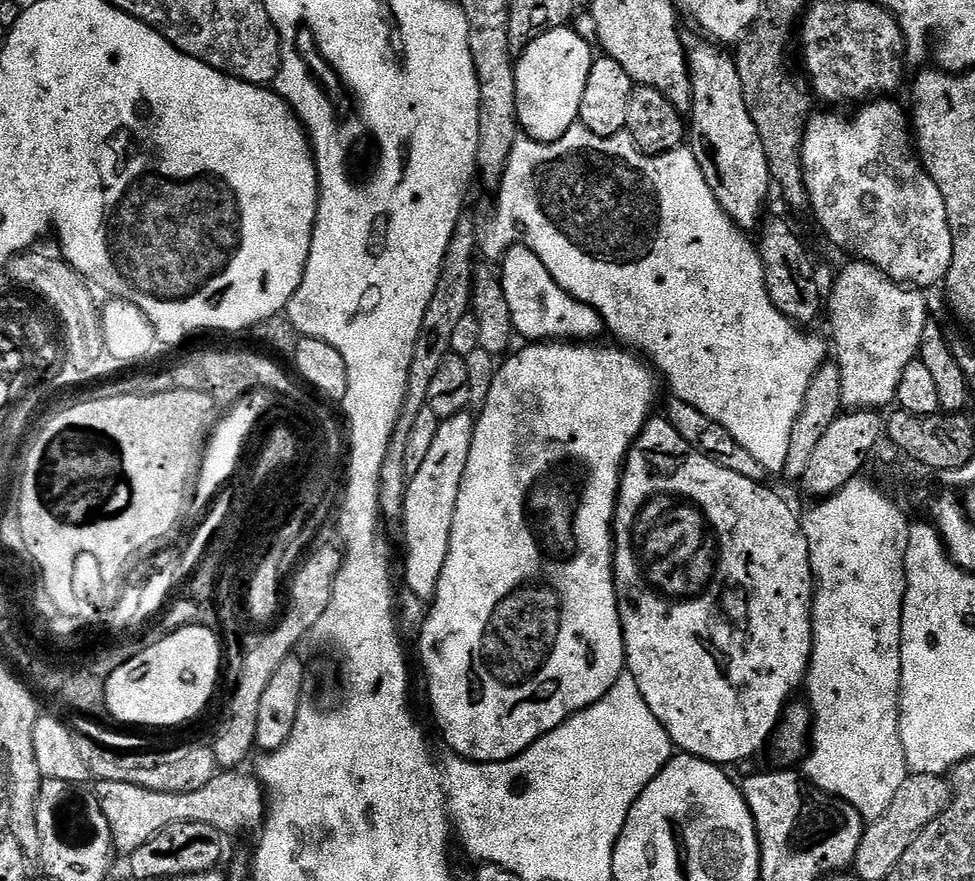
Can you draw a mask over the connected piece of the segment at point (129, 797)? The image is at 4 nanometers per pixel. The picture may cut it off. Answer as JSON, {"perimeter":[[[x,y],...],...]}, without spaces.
{"perimeter":[[[244,770],[217,771],[216,776],[202,786],[202,790],[193,792],[159,792],[134,786],[130,782],[102,780],[95,785],[94,795],[102,806],[102,814],[106,814],[113,849],[127,858],[134,854],[134,850],[146,846],[150,838],[175,824],[202,822],[206,826],[214,826],[214,830],[221,834],[228,835],[229,832],[232,836],[239,832],[255,833],[266,819],[266,792],[255,775],[247,776],[246,773]]]}

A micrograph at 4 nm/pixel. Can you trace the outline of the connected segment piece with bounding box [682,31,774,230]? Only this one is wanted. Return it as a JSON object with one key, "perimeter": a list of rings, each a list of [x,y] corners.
{"perimeter":[[[685,31],[682,36],[692,87],[690,151],[718,206],[722,206],[725,214],[741,230],[755,229],[765,215],[764,203],[768,200],[768,191],[774,188],[770,166],[766,166],[766,150],[762,150],[762,138],[758,138],[750,110],[746,110],[746,98],[742,98],[742,78],[738,78],[735,59],[729,53],[727,56],[724,53],[727,51],[719,43],[692,32]]]}

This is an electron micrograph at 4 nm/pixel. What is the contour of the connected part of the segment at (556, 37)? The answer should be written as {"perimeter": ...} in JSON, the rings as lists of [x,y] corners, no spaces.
{"perimeter":[[[575,27],[555,28],[530,42],[515,61],[516,101],[523,135],[543,144],[554,142],[577,124],[582,106],[582,93],[586,91],[586,78],[590,78],[594,59],[593,45],[584,40]]]}

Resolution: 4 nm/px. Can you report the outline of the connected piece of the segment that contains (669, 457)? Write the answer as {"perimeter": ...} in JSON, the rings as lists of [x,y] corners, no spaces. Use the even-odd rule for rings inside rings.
{"perimeter":[[[666,418],[659,419],[649,419],[644,429],[640,432],[639,438],[632,443],[632,450],[629,452],[627,460],[624,461],[624,471],[620,473],[620,491],[616,494],[616,514],[612,518],[612,539],[614,541],[612,576],[616,579],[616,601],[618,602],[618,614],[620,615],[620,625],[624,635],[626,670],[634,678],[634,682],[638,682],[638,690],[642,694],[642,698],[646,698],[646,706],[650,706],[650,710],[654,710],[654,718],[658,718],[658,722],[662,722],[666,734],[681,753],[697,756],[703,760],[709,760],[711,764],[719,764],[721,766],[740,764],[743,760],[750,759],[763,744],[765,747],[771,741],[772,734],[776,731],[780,721],[780,715],[783,714],[784,709],[790,703],[788,695],[799,684],[801,687],[805,683],[808,665],[812,663],[812,598],[814,595],[814,581],[812,579],[810,558],[808,557],[806,534],[804,533],[801,517],[798,518],[792,513],[791,506],[778,493],[771,492],[768,488],[763,488],[765,485],[761,481],[742,478],[742,474],[734,474],[734,470],[726,470],[726,466],[718,466],[718,462],[713,460],[711,456],[703,456],[691,444],[687,444],[678,434],[678,430],[674,430],[674,426],[670,426],[670,422]]]}

